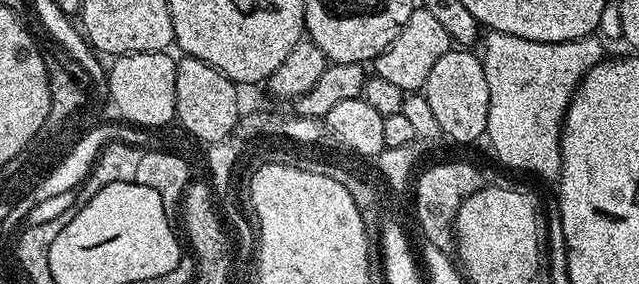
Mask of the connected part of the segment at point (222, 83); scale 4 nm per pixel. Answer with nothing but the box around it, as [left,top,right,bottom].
[175,57,243,138]

